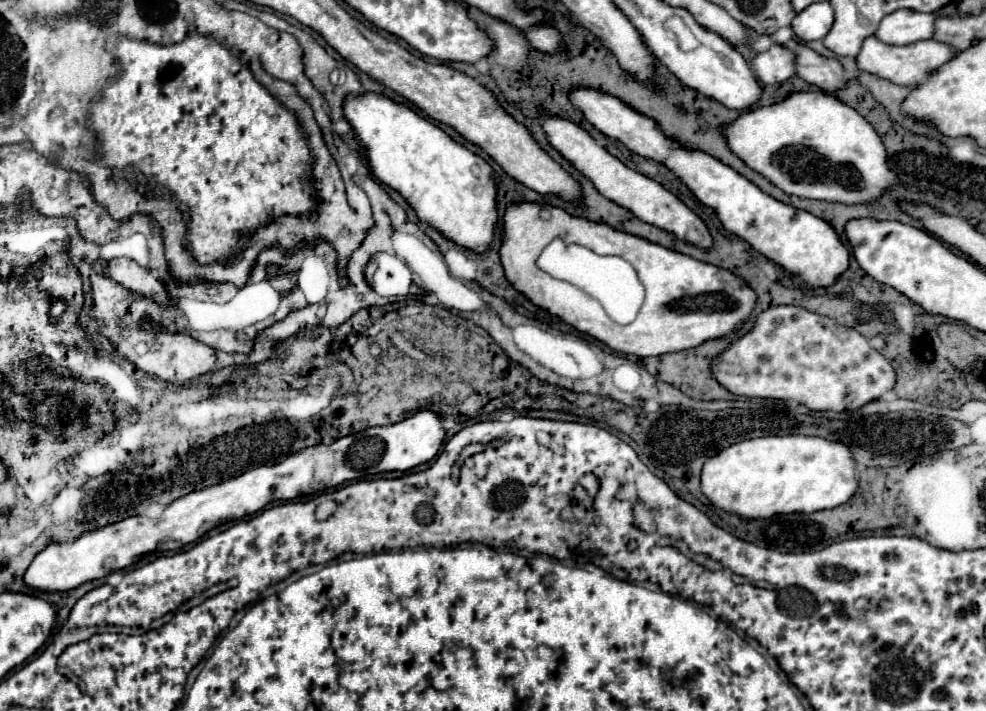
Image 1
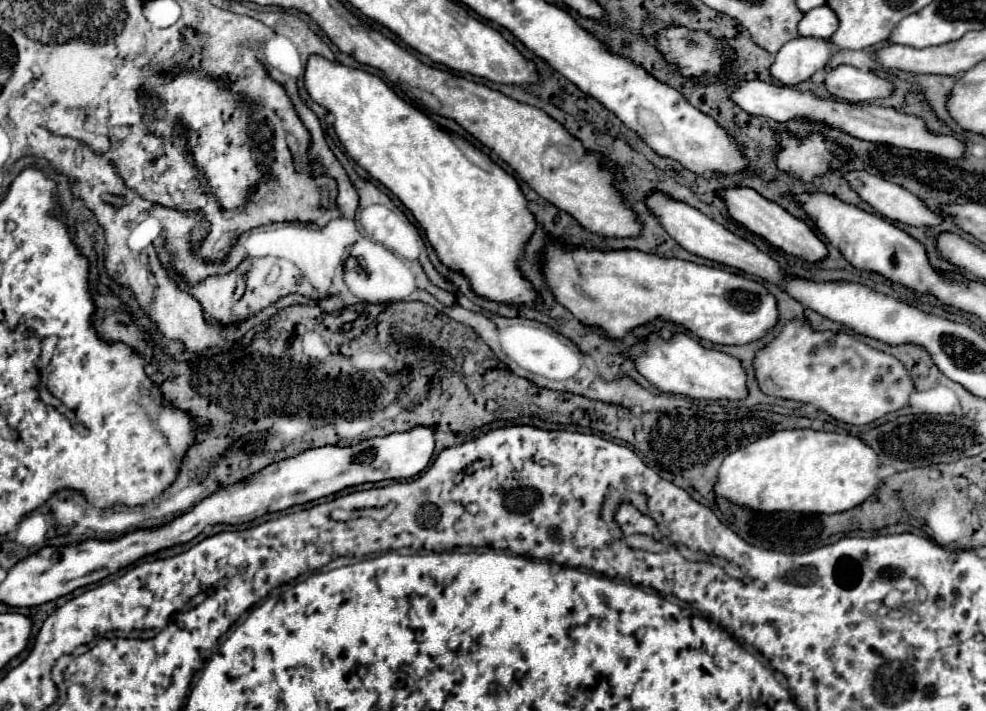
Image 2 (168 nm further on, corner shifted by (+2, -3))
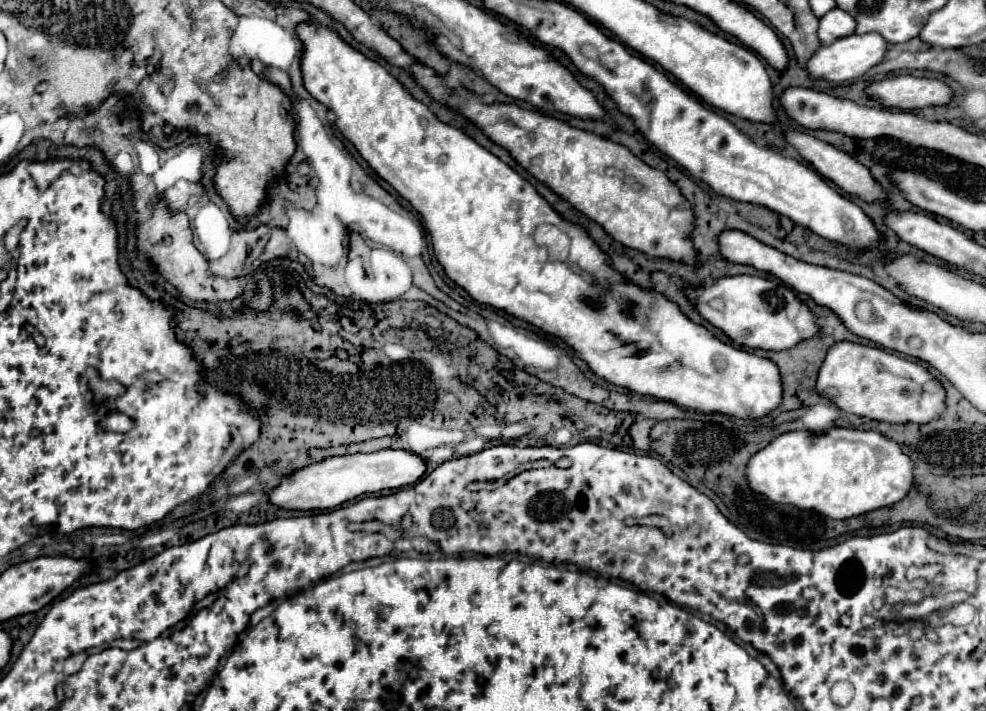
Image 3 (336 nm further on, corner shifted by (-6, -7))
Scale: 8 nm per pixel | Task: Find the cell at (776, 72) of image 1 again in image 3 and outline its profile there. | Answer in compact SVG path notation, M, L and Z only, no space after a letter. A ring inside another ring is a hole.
M852 34L846 38L836 40L834 44L822 46L820 50L814 52L814 56L808 62L808 72L814 78L824 78L824 80L832 80L832 82L848 82L848 80L856 80L860 76L864 76L872 66L880 64L886 58L888 52L888 42L880 36L880 34Z

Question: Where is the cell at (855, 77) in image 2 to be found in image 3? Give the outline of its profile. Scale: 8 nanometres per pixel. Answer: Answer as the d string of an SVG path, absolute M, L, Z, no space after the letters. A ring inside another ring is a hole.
M894 76L882 78L866 92L874 96L884 108L920 110L928 106L948 106L952 102L952 88L936 78Z

